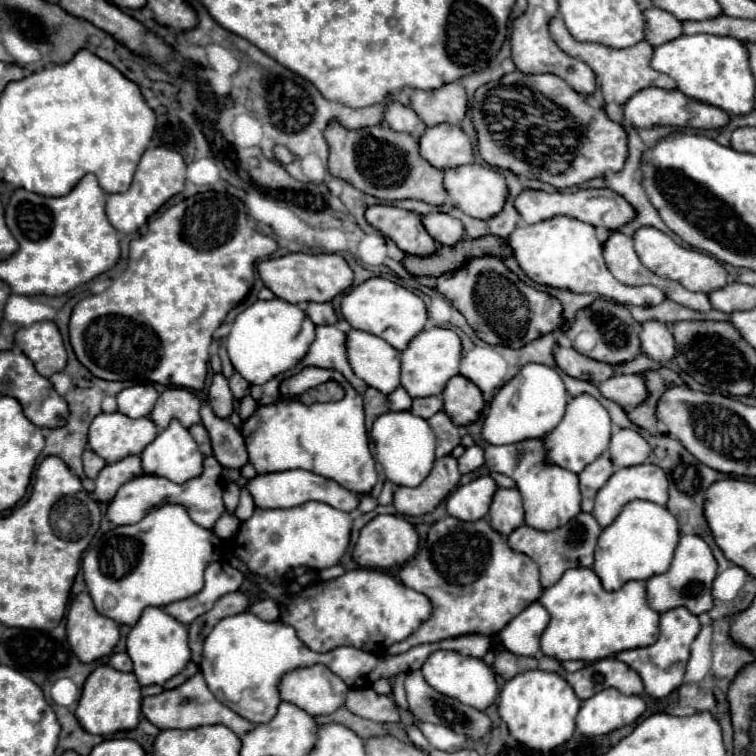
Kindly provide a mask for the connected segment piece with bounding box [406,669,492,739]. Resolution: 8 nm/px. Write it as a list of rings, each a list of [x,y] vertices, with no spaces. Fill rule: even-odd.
[[[410,671],[406,677],[406,697],[408,697],[408,709],[414,715],[416,721],[430,721],[430,723],[438,723],[438,725],[446,725],[450,729],[454,729],[456,733],[464,733],[470,739],[480,739],[486,733],[490,733],[492,729],[492,721],[488,719],[486,713],[472,709],[452,697],[446,697],[442,693],[438,693],[436,689],[432,689],[426,679],[422,677],[422,671]]]

